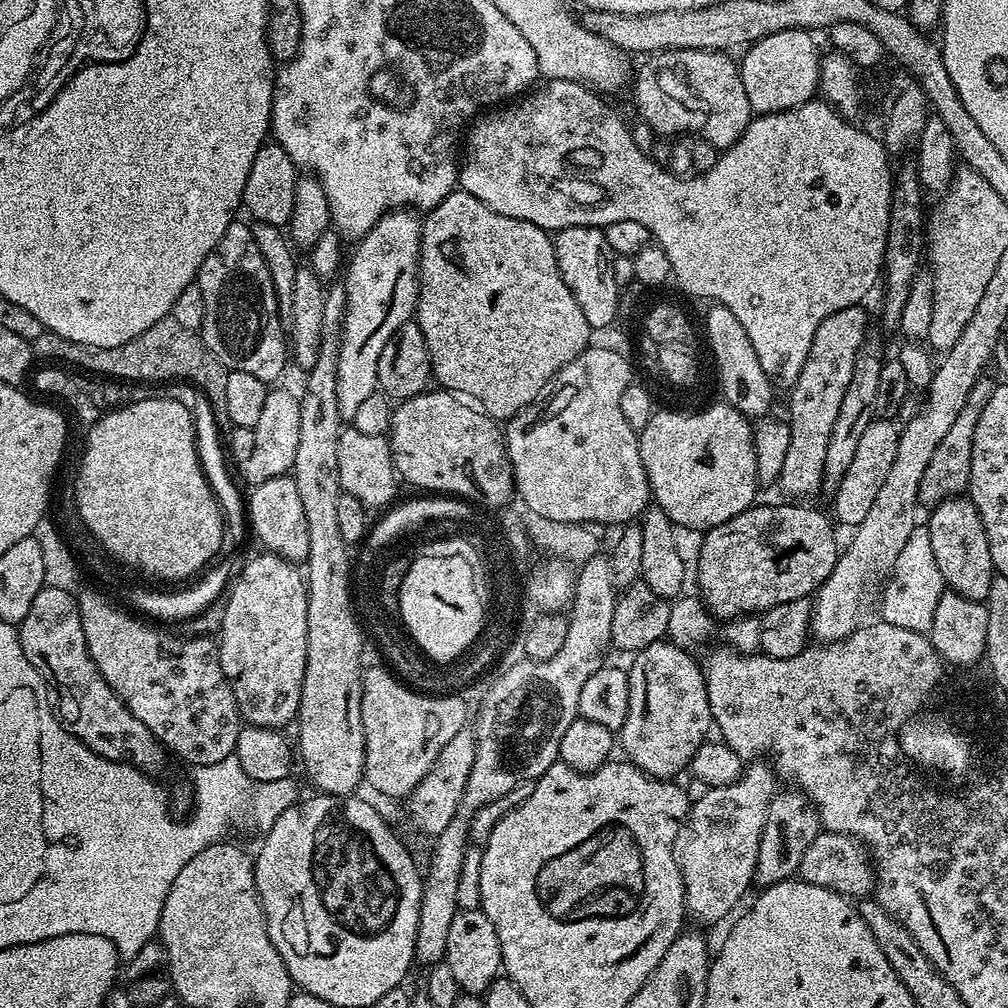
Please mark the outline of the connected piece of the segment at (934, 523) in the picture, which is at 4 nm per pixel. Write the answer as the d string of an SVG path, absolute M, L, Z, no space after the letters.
M961 494L931 509L929 516L932 517L926 521L926 527L934 549L934 559L938 562L938 570L942 570L945 585L966 598L984 602L990 591L994 569L990 558L990 542L974 502Z

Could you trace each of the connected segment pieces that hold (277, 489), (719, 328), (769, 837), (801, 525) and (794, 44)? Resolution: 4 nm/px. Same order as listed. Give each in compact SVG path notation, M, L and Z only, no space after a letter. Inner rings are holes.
M291 475L270 478L255 485L246 496L246 519L251 531L265 544L273 556L281 556L293 562L307 561L310 554L310 530L306 526L306 514L302 514L302 497Z
M713 303L712 308L704 316L704 332L708 335L708 344L716 355L716 376L720 379L720 392L725 401L737 408L742 415L749 418L764 418L772 408L773 381L768 379L766 370L762 370L762 362L758 362L758 354L754 354L754 346L750 346L750 338L746 330L742 330L742 322L730 314L725 304Z
M799 790L777 791L766 814L766 826L762 826L762 842L758 842L758 862L755 883L760 886L777 884L793 879L800 871L802 854L810 850L810 842L822 830L820 815L812 801Z
M803 503L763 504L746 509L742 514L707 529L700 544L700 557L696 560L696 584L704 607L717 621L727 622L745 614L763 614L774 606L811 597L826 582L834 570L838 555L833 521L816 508L803 508Z
M803 28L778 30L778 34L770 34L747 45L745 56L739 57L738 67L753 113L785 112L802 106L817 95L822 52L816 49L816 40L812 36L815 35Z

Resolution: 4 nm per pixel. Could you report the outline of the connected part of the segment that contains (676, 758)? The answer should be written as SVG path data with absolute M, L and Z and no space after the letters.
M667 639L646 646L631 657L632 668L627 669L630 682L630 710L626 722L619 730L618 744L624 747L623 755L648 776L658 780L672 780L680 771L692 763L694 754L709 739L708 731L713 731L712 711L706 694L704 669L692 657L691 651L678 647Z

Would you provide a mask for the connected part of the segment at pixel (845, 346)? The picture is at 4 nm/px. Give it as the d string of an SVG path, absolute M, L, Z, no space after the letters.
M856 306L843 308L842 311L830 314L824 319L808 347L808 357L796 383L791 385L792 397L788 400L787 419L790 421L792 437L790 450L786 450L786 463L782 466L782 474L778 481L778 488L789 492L792 495L789 497L804 498L800 496L821 491L826 466L826 448L830 446L830 432L834 426L834 418L838 418L840 401L836 398L820 400L820 380L824 384L840 386L852 375L856 354L862 344L861 333L856 333L856 327L864 320L860 310Z

